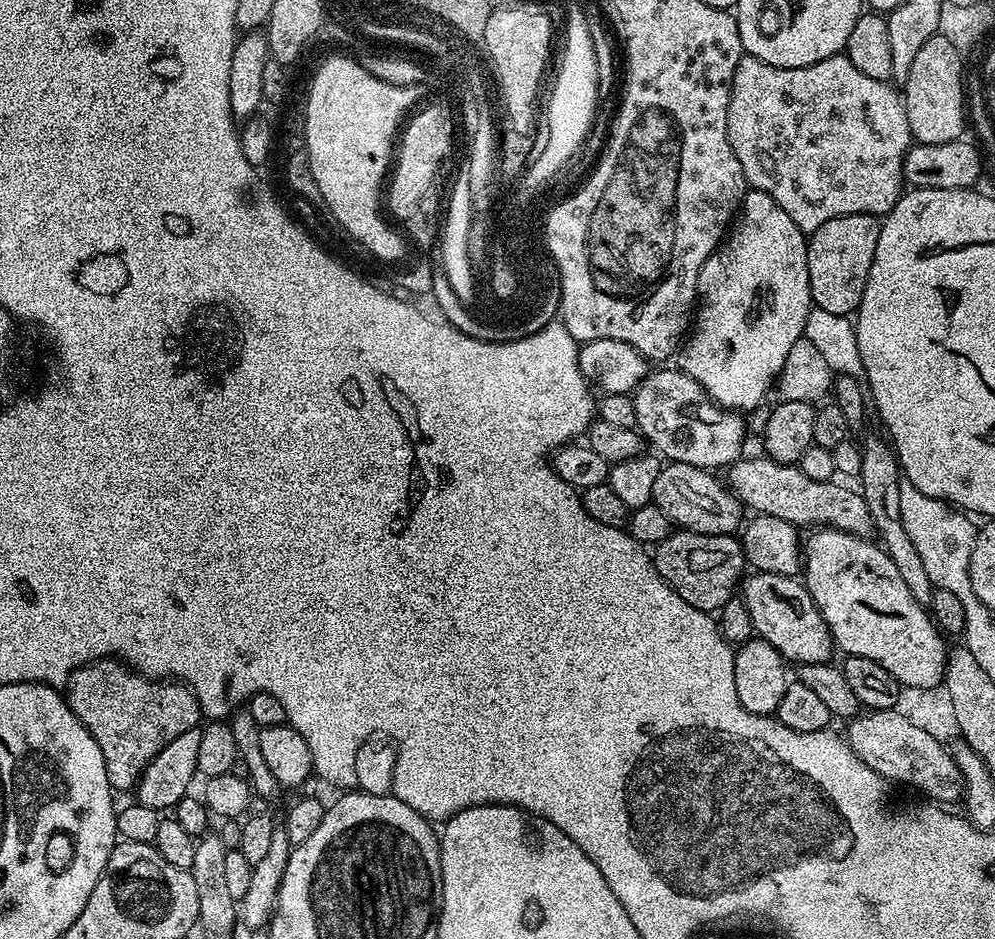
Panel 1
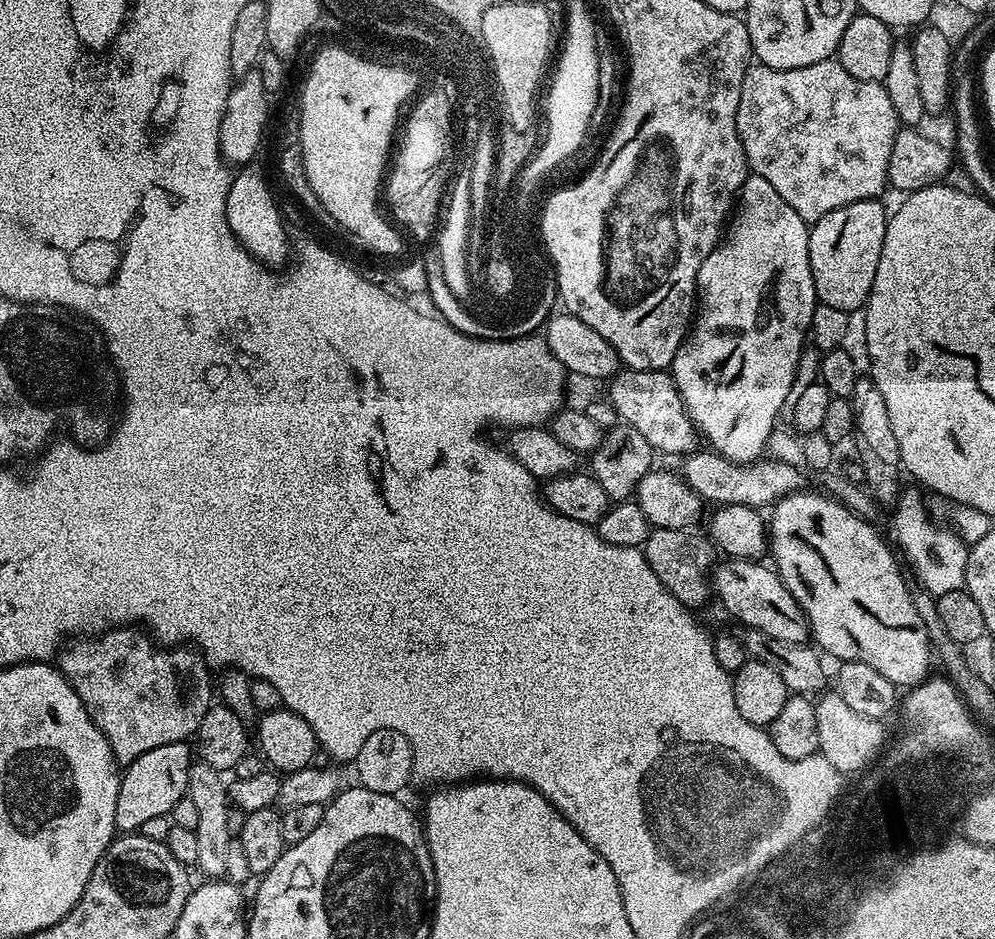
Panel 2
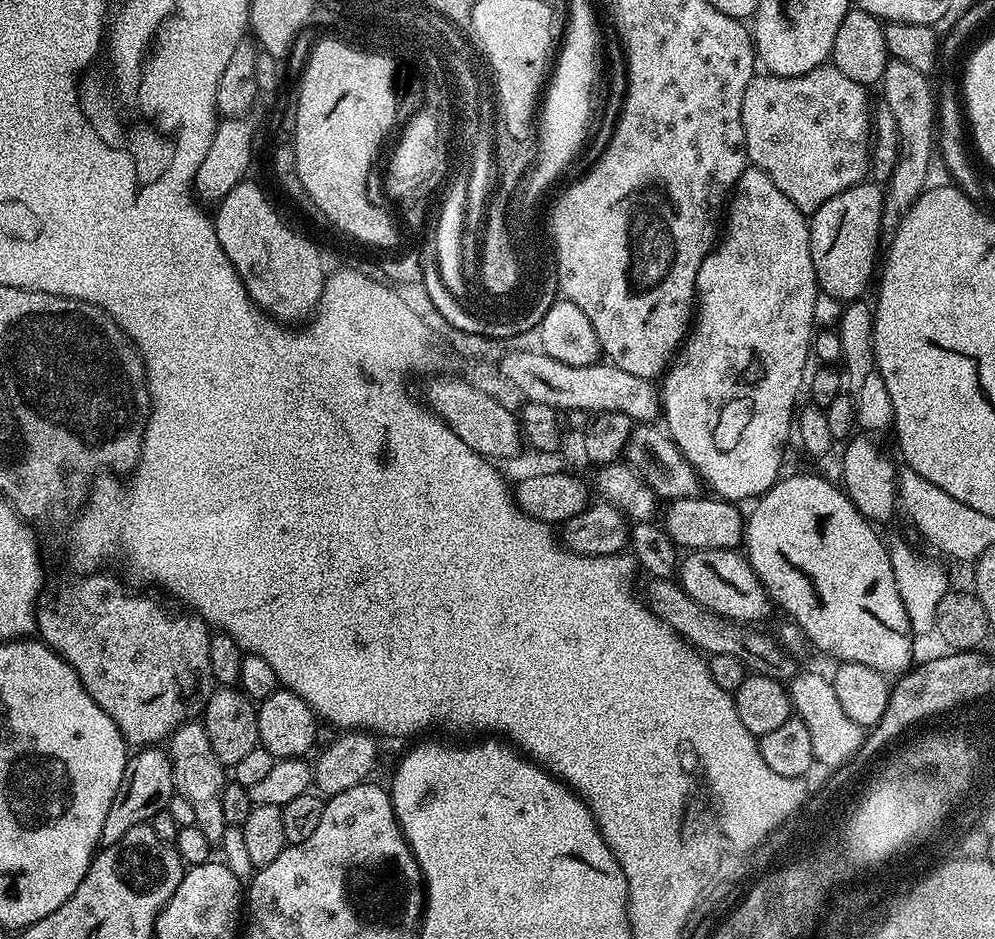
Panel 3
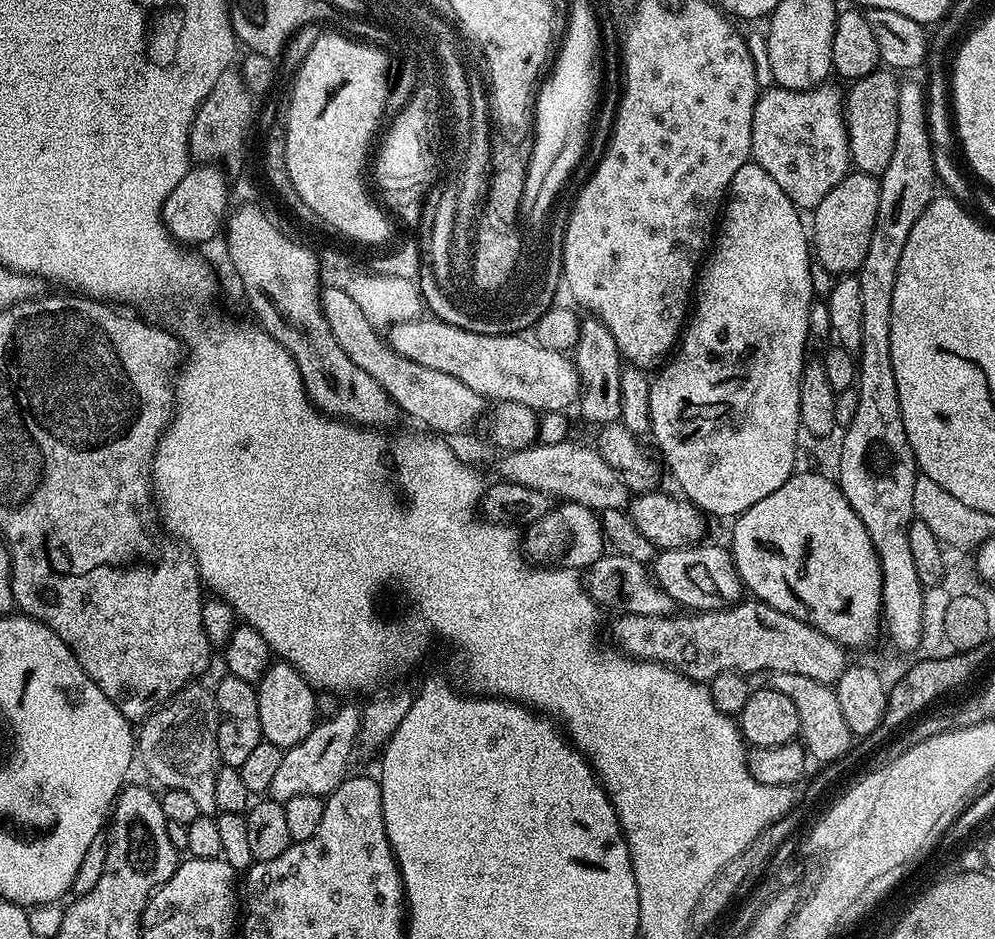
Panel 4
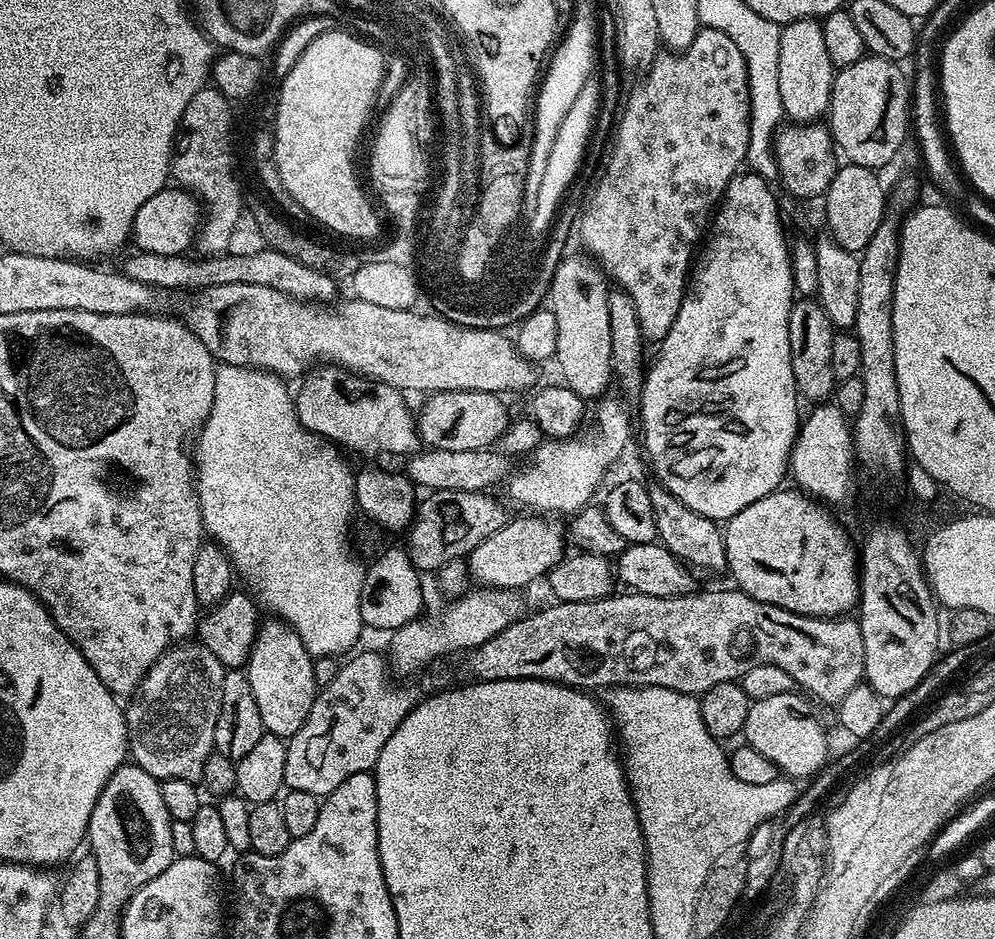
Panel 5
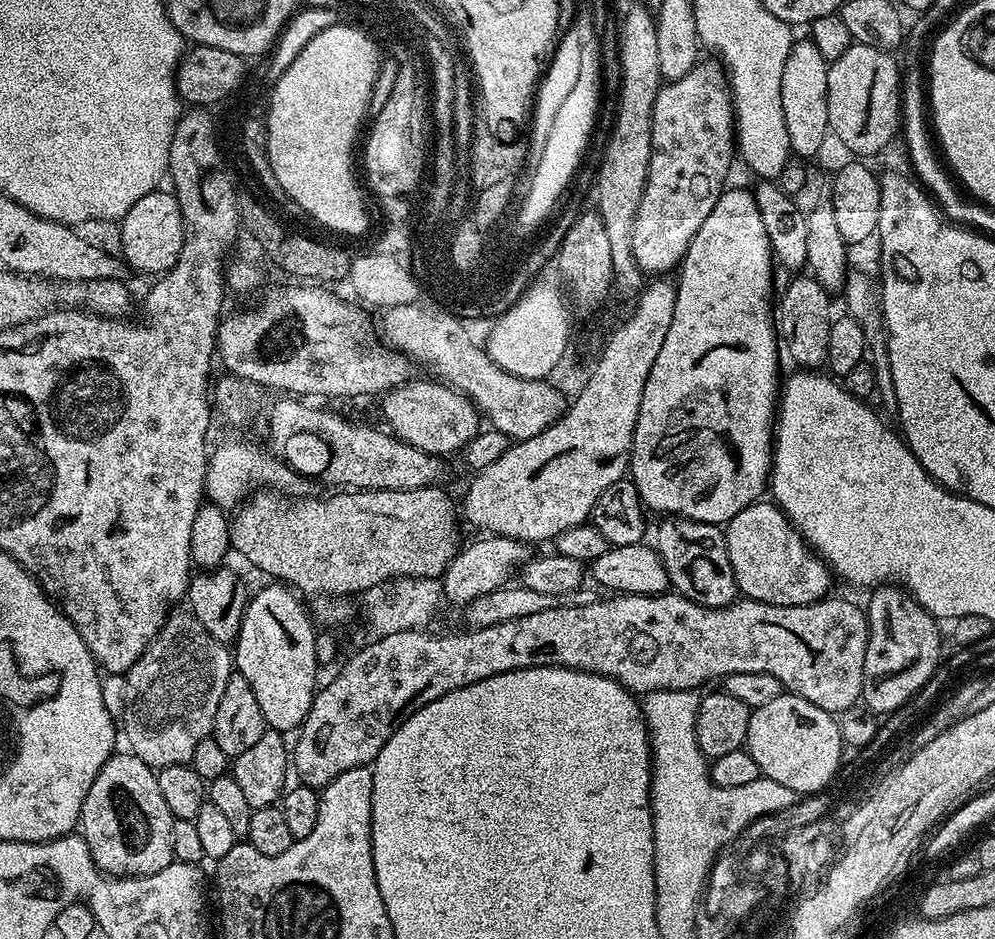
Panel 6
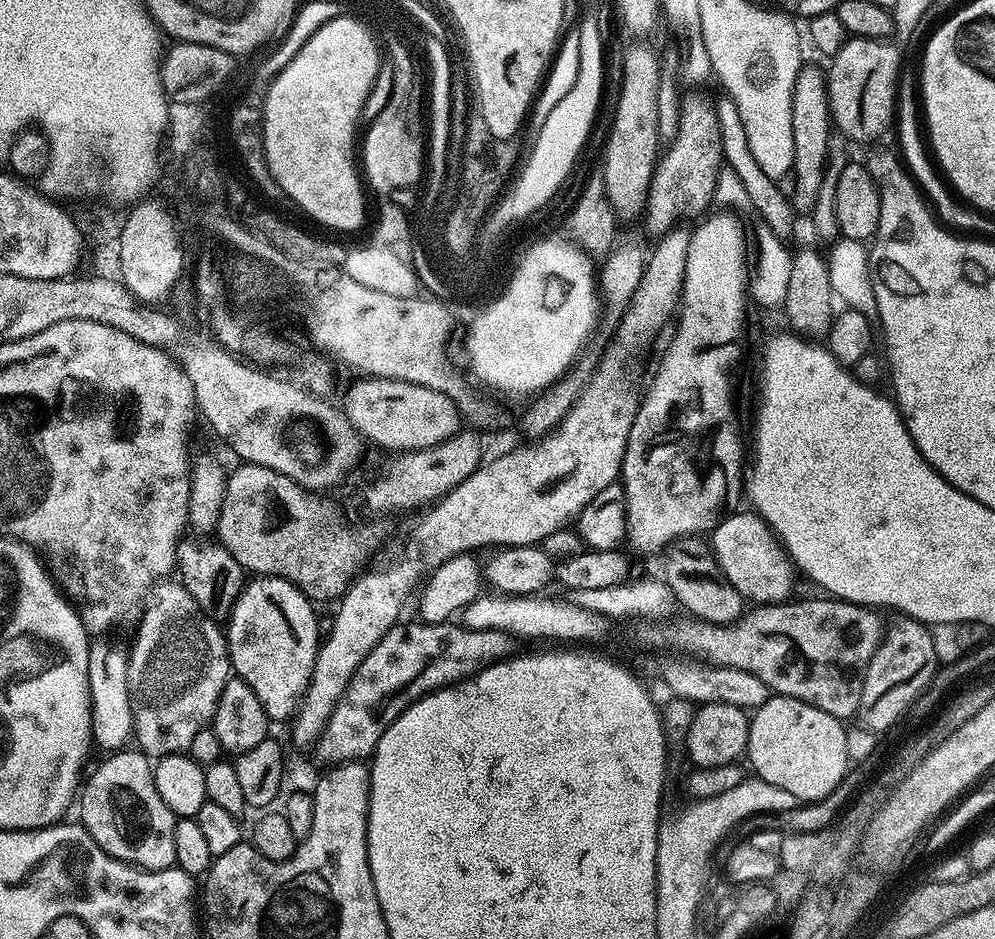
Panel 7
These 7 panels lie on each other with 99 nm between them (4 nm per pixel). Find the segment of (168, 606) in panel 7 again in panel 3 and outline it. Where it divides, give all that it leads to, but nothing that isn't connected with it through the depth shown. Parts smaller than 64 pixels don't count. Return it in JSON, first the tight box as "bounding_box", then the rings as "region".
{"bounding_box":[166,722,230,842],"region":[[[189,722],[177,728],[166,741],[166,751],[168,760],[172,763],[175,795],[190,802],[190,807],[194,809],[194,824],[198,826],[198,830],[202,830],[206,838],[219,842],[224,831],[230,827],[222,814],[222,790],[226,783],[226,766],[218,762],[218,754],[214,754],[214,746],[210,746],[210,738],[203,723]]]}

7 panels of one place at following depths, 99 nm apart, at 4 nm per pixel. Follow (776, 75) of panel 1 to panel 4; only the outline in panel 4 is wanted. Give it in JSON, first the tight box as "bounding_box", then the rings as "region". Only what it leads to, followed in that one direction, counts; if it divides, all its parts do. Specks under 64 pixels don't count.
{"bounding_box":[751,82,852,210],"region":[[[825,82],[806,90],[772,86],[761,91],[754,106],[751,159],[801,210],[814,210],[852,168],[844,124],[845,97],[830,85]]]}

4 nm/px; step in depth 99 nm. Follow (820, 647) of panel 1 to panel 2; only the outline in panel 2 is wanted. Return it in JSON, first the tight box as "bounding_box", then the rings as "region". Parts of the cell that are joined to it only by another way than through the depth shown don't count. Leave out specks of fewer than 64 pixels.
{"bounding_box":[710,558,809,643],"region":[[[724,558],[715,565],[710,577],[714,596],[724,603],[724,608],[736,620],[744,623],[745,629],[762,630],[778,642],[805,643],[809,639],[808,614],[798,606],[794,594],[786,590],[782,578],[767,563],[755,560]]]}

